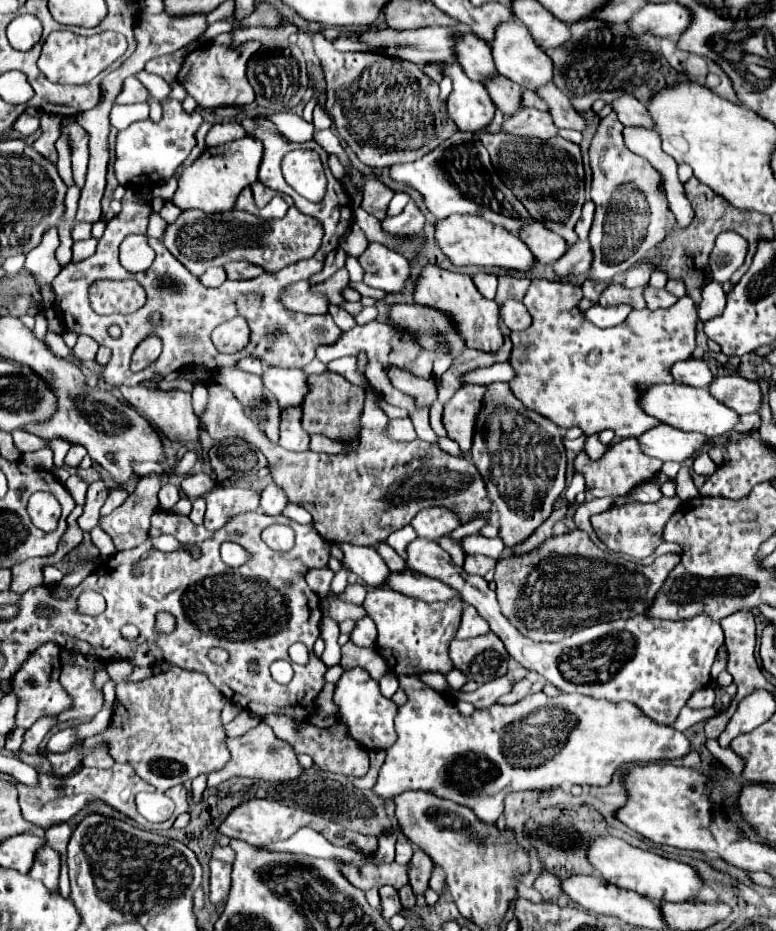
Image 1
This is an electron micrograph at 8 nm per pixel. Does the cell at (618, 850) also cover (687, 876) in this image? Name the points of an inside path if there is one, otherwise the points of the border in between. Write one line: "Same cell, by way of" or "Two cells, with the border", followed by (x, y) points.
Same cell, by way of (653, 868)

